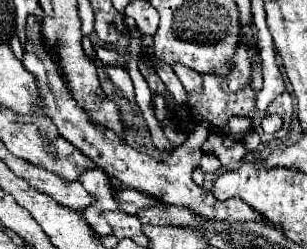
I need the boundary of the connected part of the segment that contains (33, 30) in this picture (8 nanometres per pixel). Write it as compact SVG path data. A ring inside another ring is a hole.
M30 18L30 22L28 22L26 38L28 38L28 42L26 42L26 54L24 54L24 68L36 76L40 104L44 106L44 110L52 118L52 122L58 126L58 132L70 144L74 144L84 156L88 156L94 164L98 164L108 176L118 178L124 186L134 188L134 190L144 192L144 194L150 194L164 204L176 204L176 206L190 208L190 210L194 210L194 214L200 214L202 218L208 218L208 220L218 220L218 222L262 220L262 222L266 222L248 204L240 202L240 198L232 198L228 202L218 202L212 192L194 184L192 170L200 166L200 158L202 158L200 146L210 134L210 130L206 126L196 124L194 130L188 134L188 140L182 146L172 150L170 160L160 160L160 158L152 158L148 154L142 154L142 152L134 150L132 146L128 146L124 140L112 138L112 134L104 134L104 130L96 130L96 126L92 126L92 122L88 122L88 116L84 114L84 110L80 110L76 106L76 102L72 102L72 94L68 92L64 80L60 78L56 64L42 48L40 24L36 24L34 18Z

